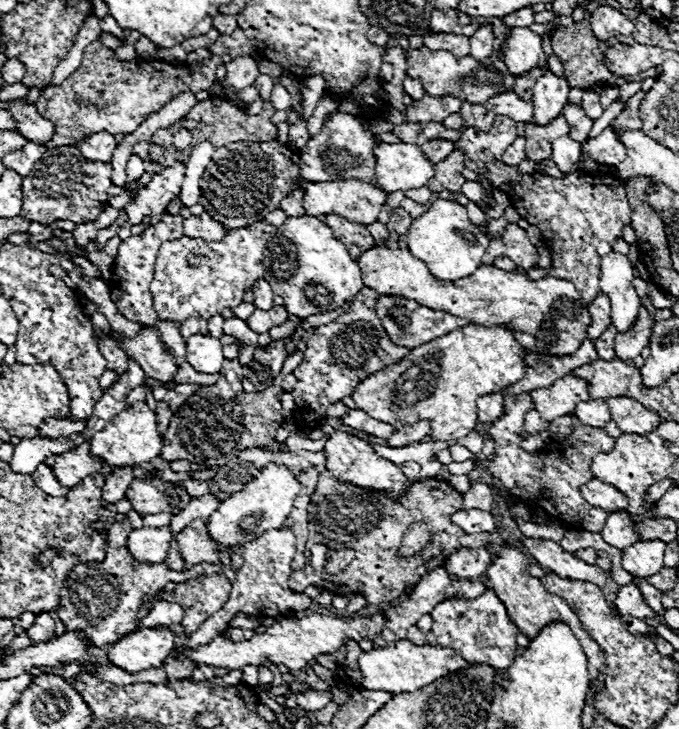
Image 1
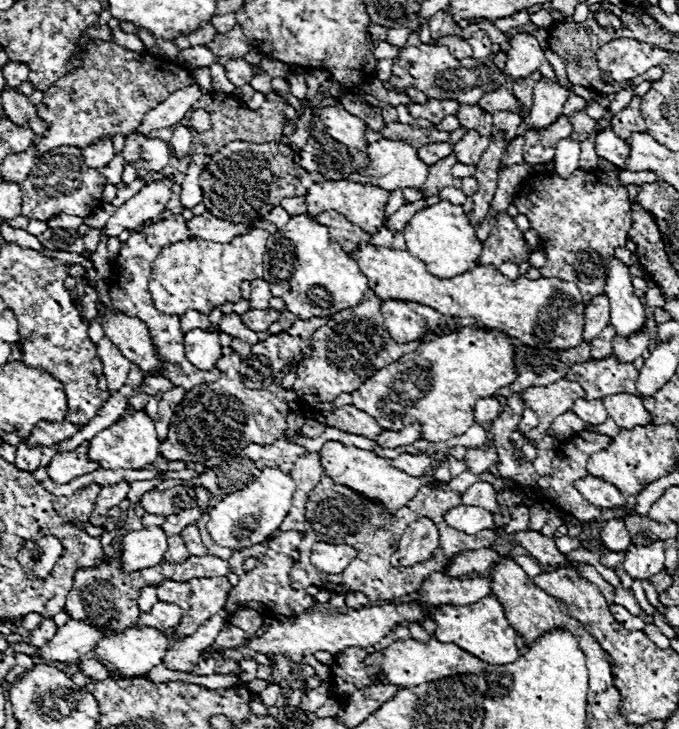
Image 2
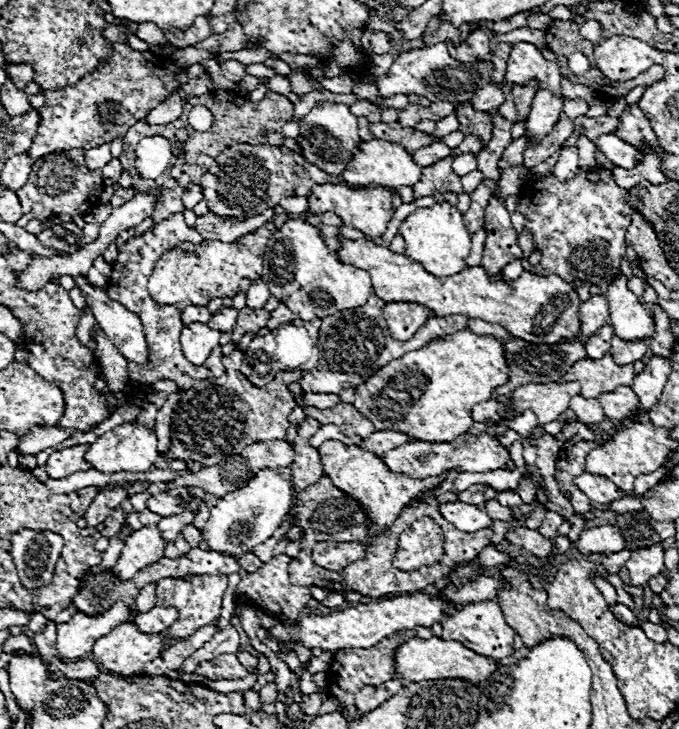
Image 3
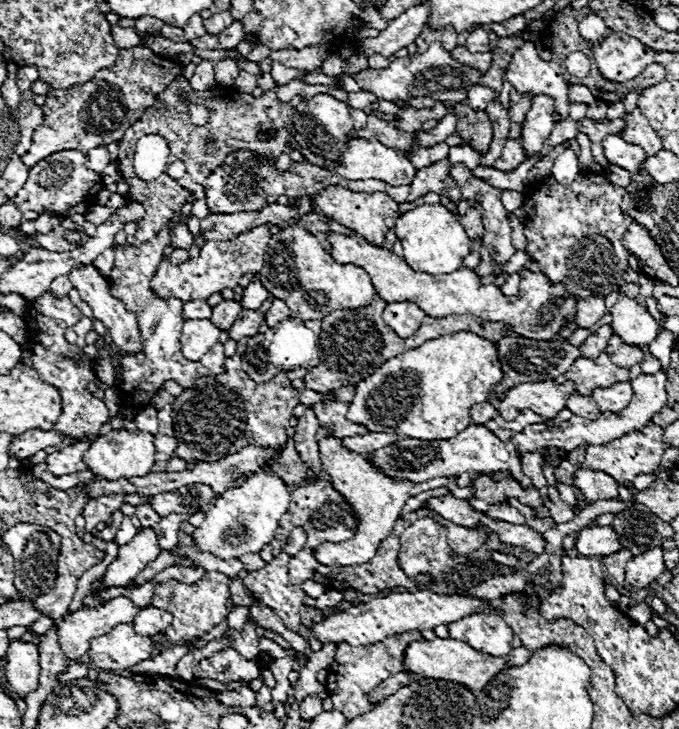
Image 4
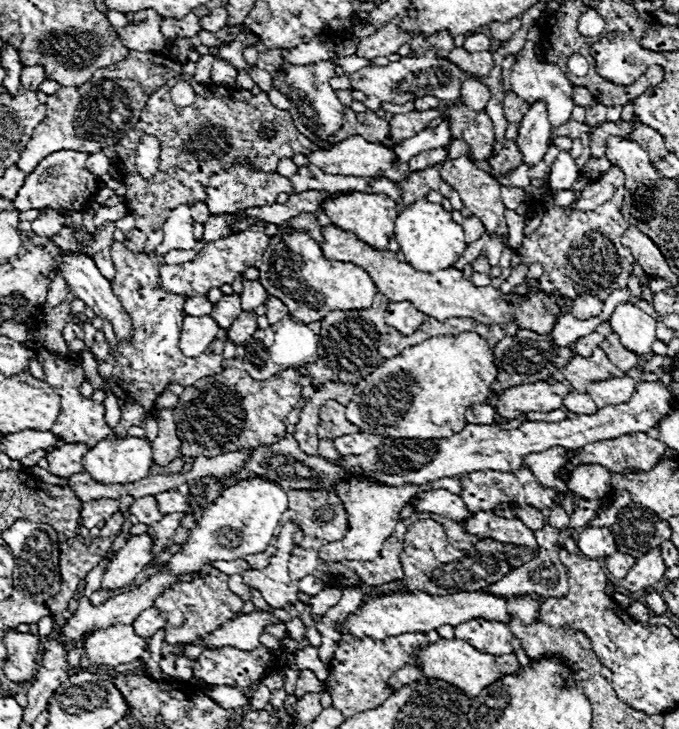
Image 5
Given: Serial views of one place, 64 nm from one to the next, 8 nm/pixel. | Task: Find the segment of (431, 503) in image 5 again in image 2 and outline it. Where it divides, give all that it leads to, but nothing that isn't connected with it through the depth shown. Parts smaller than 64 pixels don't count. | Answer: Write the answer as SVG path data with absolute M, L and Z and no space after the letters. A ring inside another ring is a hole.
M458 506L452 508L446 516L446 522L452 528L458 528L466 534L476 534L480 530L494 530L494 516L492 512L478 508L478 506Z

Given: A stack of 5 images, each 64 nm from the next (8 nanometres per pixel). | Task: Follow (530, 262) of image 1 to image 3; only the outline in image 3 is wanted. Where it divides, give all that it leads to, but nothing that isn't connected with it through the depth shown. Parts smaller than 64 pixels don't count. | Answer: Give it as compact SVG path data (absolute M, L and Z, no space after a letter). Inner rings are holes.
M496 196L492 198L492 202L488 202L484 222L488 238L484 242L482 266L484 270L488 270L488 274L500 274L500 268L504 268L508 262L522 258L518 232L512 228L510 214Z

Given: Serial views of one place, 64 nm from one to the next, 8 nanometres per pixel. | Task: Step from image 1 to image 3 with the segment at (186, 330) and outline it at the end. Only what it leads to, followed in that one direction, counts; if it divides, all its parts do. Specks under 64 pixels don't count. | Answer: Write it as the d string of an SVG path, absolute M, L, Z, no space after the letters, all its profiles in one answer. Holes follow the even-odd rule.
M188 306L188 308L184 308L184 310L182 310L182 322L184 322L184 326L194 324L194 322L208 324L208 322L210 322L210 312L208 312L208 308Z

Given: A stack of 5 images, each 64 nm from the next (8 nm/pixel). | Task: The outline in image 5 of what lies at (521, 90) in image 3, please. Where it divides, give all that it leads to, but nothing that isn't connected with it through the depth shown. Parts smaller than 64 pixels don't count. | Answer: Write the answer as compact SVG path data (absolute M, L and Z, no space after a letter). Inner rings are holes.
M514 92L506 94L506 98L504 98L504 114L506 114L510 124L520 124L520 120L528 112L528 108L530 108L530 104L524 102L522 98L518 98Z

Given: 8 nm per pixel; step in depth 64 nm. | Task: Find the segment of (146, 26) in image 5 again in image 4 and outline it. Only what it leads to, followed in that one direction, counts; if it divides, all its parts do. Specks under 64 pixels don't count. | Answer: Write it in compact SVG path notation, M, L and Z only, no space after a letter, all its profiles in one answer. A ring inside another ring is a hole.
M110 26L110 32L112 32L112 38L116 40L116 44L120 48L134 48L134 46L138 46L146 38L146 36L138 36L136 30L120 28L120 26Z

